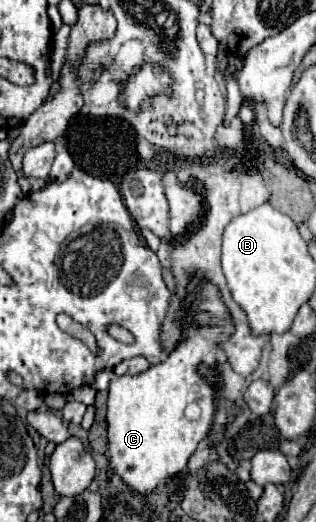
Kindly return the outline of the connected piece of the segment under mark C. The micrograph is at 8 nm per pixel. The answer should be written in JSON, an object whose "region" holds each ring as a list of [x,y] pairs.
{"region":[[[197,278],[189,284],[189,296],[185,300],[185,308],[193,310],[195,314],[187,320],[187,338],[179,342],[175,352],[169,354],[169,358],[161,364],[149,366],[141,374],[123,374],[111,380],[109,386],[109,400],[107,400],[107,458],[109,466],[125,480],[127,486],[141,494],[151,494],[159,486],[167,486],[179,472],[187,468],[189,458],[193,456],[197,444],[207,436],[211,422],[213,422],[213,412],[215,412],[215,386],[209,384],[199,372],[197,366],[201,362],[215,366],[215,350],[221,340],[225,340],[233,332],[231,318],[227,314],[227,308],[217,292],[217,288],[203,280]]]}

